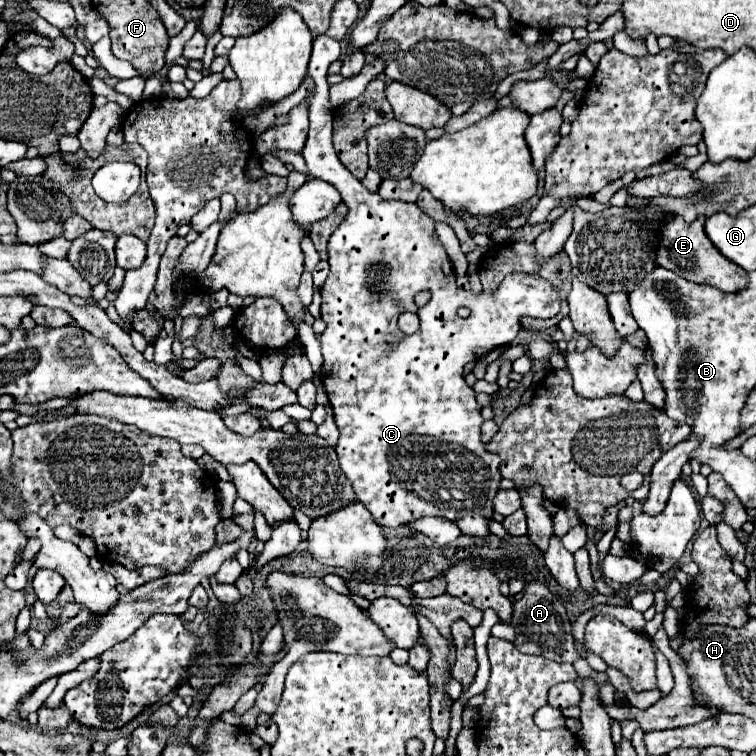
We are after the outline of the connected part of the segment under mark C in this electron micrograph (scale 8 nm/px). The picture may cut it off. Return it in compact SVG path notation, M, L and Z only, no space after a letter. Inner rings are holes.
M321 34L319 38L313 40L313 54L311 54L311 62L309 62L309 76L315 80L317 90L315 90L315 96L313 96L311 104L309 104L309 122L311 124L309 124L309 136L307 136L307 142L305 142L305 148L303 148L303 158L307 162L309 174L315 176L315 178L325 180L329 184L333 184L339 190L339 194L341 194L341 198L343 198L343 202L347 204L347 210L349 210L345 220L339 224L339 228L329 238L327 252L329 252L331 272L329 272L329 276L327 276L327 280L325 280L325 284L321 288L321 296L323 296L321 318L327 322L327 328L321 334L321 348L323 348L323 358L325 358L321 378L323 378L323 386L325 386L325 392L327 392L331 408L333 408L335 424L339 428L339 440L337 440L335 452L339 456L339 464L341 464L343 474L347 476L347 480L355 488L357 500L361 500L369 508L369 512L371 512L371 516L373 516L373 520L377 524L397 528L401 524L409 524L411 520L417 520L417 518L423 518L423 516L441 516L441 518L457 522L457 526L461 528L463 534L469 534L469 536L487 536L489 534L487 522L493 516L493 498L495 498L495 492L499 490L499 480L501 480L501 474L499 474L499 456L487 452L483 442L481 442L481 424L483 424L481 406L475 402L473 388L469 388L465 384L465 380L463 380L463 368L465 368L467 362L479 360L481 356L485 356L493 348L511 344L513 338L519 332L519 320L523 316L533 316L533 318L543 318L543 320L545 318L553 318L559 312L559 294L557 294L557 290L547 280L543 280L539 276L519 274L519 272L505 276L503 284L495 292L473 292L473 290L457 288L453 264L451 264L449 254L445 252L445 248L439 242L439 236L435 232L435 220L431 216L427 216L417 204L407 204L407 202L399 202L399 200L383 200L379 194L373 194L367 188L363 188L363 184L341 164L341 160L335 154L333 142L331 142L331 122L333 122L333 116L331 116L331 110L329 110L327 68L329 68L331 62L339 60L339 56L341 56L341 42L337 38ZM421 290L429 290L433 296L427 302L427 306L417 308L415 302L413 302L413 296L417 292L421 292ZM403 312L413 312L421 320L419 330L415 334L411 334L411 336L401 336L401 332L397 328L397 318Z

